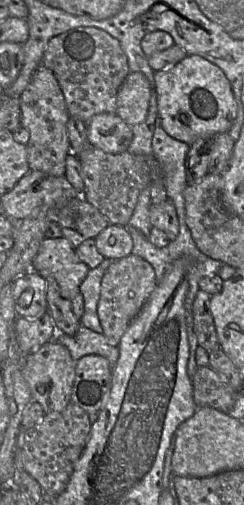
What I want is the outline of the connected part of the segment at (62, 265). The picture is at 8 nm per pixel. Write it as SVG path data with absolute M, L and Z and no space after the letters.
M44 238L32 261L33 271L42 277L54 277L60 294L71 300L78 292L89 267L75 253L75 248L65 238Z

